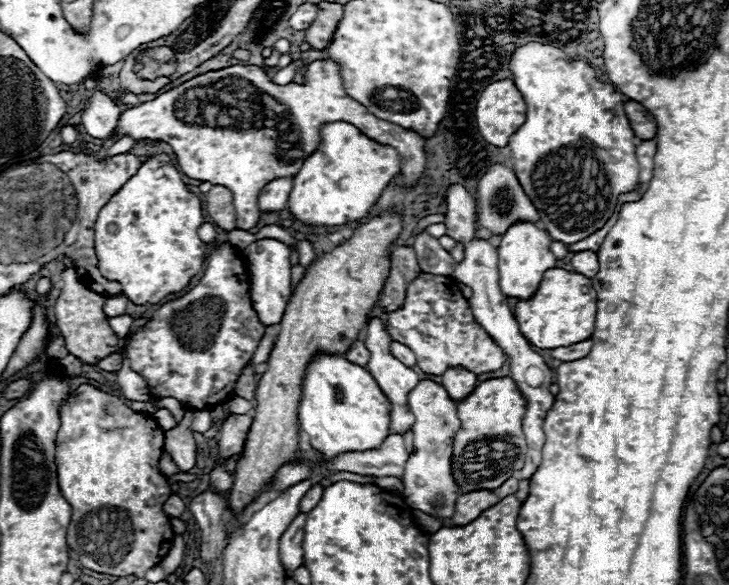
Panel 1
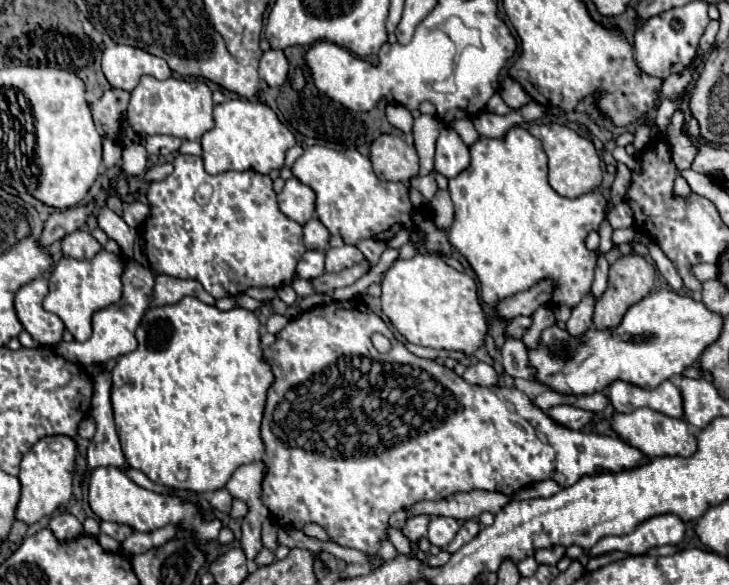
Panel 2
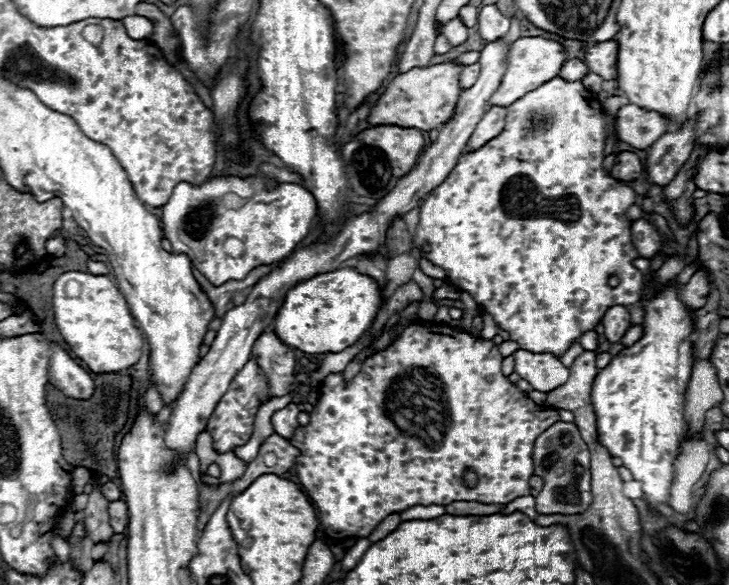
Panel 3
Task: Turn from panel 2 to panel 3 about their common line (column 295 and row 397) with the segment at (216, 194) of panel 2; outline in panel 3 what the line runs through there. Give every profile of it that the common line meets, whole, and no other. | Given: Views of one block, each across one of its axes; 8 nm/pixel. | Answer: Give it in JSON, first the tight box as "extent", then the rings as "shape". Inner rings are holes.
{"extent":[206,358,270,454],"shape":[[[250,358],[242,366],[242,370],[234,376],[234,380],[230,382],[228,392],[220,398],[218,406],[214,408],[212,418],[206,424],[206,430],[212,436],[214,450],[218,454],[224,454],[224,452],[234,450],[236,446],[244,446],[252,436],[252,424],[254,424],[254,416],[258,412],[258,406],[262,406],[268,400],[270,400],[270,386],[268,386],[266,374],[260,370],[256,360]]]}

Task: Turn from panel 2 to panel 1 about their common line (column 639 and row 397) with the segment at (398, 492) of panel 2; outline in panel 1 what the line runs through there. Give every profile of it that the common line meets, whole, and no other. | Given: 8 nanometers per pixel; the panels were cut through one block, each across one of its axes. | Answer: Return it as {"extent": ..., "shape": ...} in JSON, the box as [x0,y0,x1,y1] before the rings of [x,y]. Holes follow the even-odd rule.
{"extent":[442,368,478,402],"shape":[[[448,368],[442,374],[442,386],[446,388],[448,396],[456,402],[464,400],[478,384],[478,376],[464,370],[464,368]]]}

